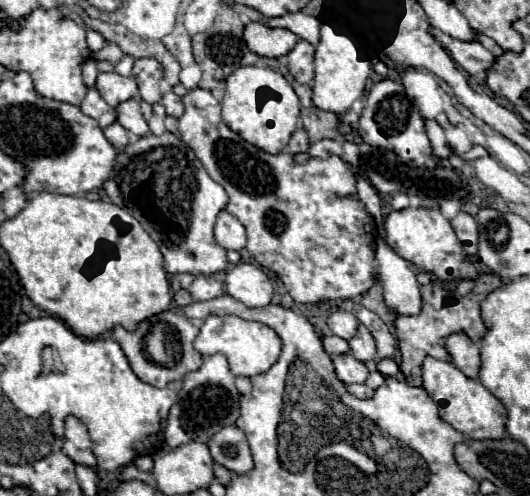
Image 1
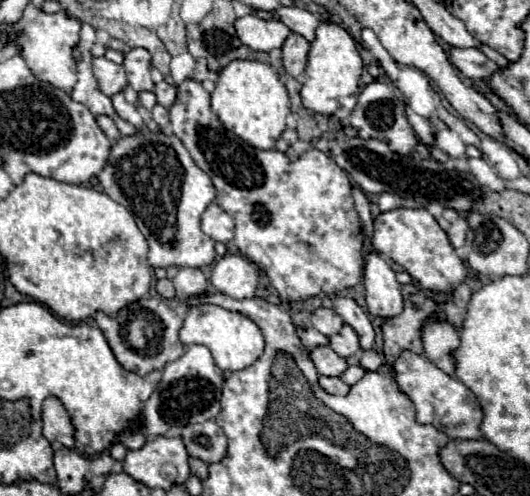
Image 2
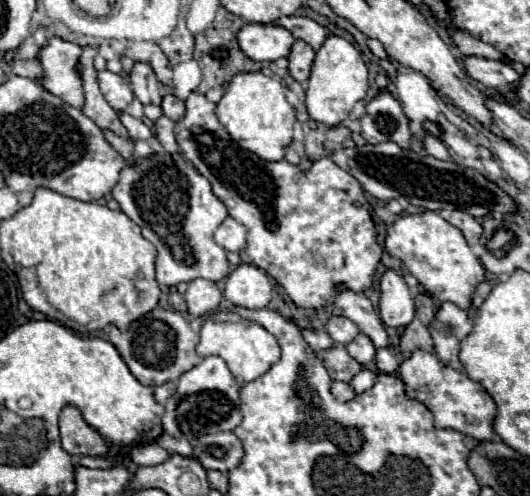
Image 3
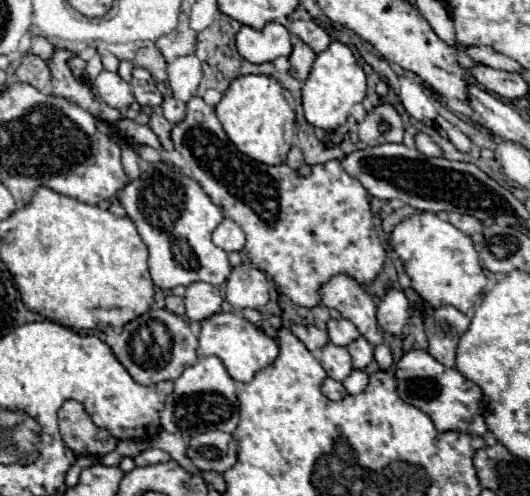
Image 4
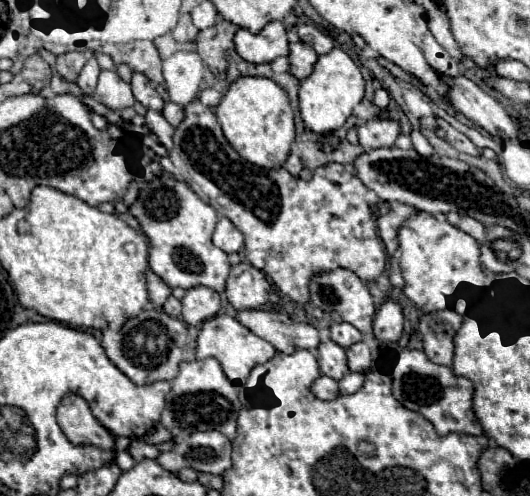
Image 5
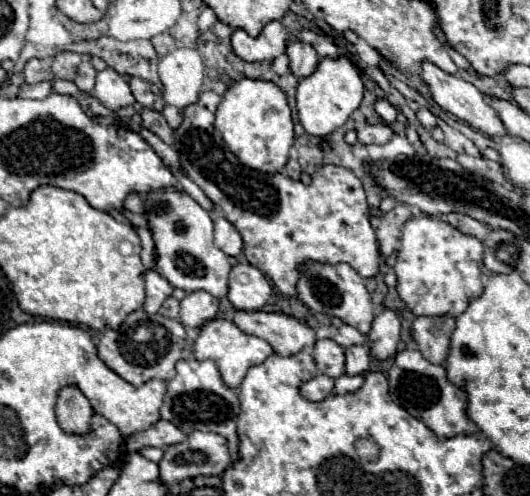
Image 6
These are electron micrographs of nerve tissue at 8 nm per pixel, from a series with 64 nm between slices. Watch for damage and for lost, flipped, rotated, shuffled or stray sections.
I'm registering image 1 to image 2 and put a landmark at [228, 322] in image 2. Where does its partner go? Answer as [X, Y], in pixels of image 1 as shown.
[244, 331]

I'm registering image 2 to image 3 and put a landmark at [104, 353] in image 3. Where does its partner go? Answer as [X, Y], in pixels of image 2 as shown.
[88, 339]

